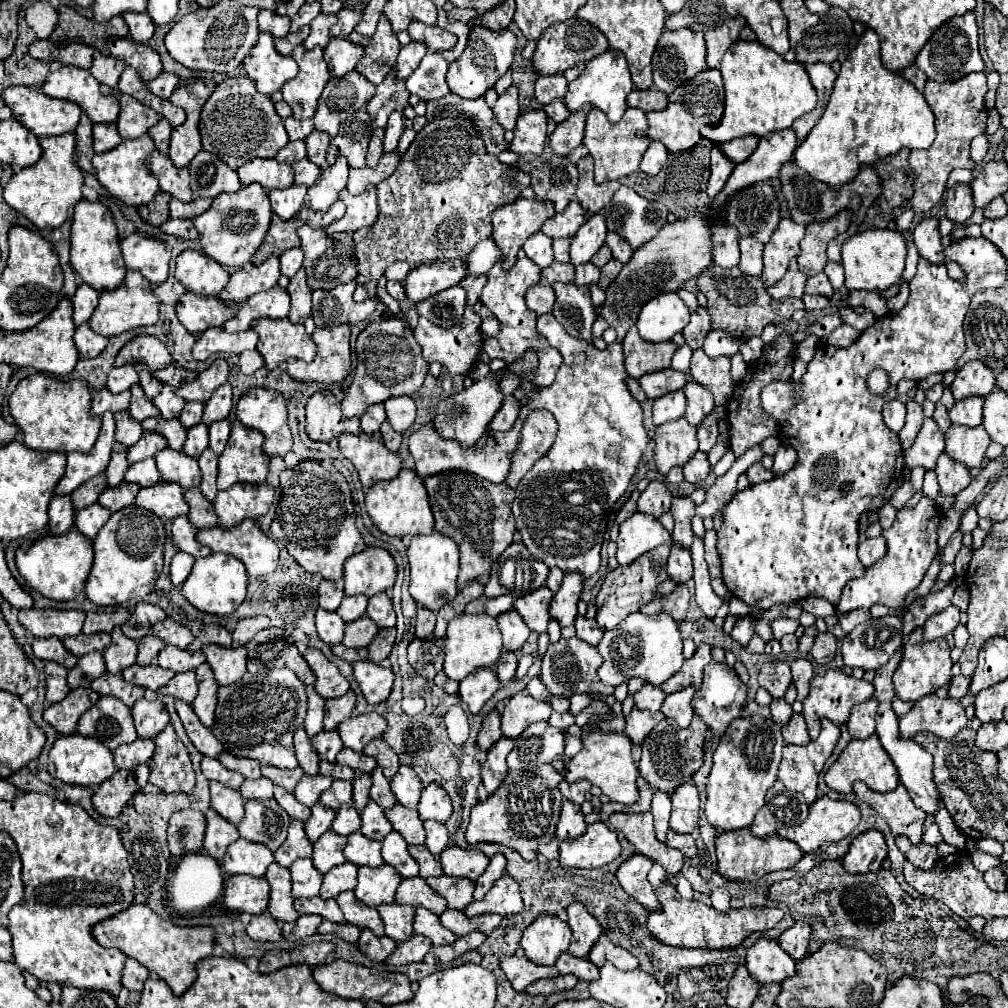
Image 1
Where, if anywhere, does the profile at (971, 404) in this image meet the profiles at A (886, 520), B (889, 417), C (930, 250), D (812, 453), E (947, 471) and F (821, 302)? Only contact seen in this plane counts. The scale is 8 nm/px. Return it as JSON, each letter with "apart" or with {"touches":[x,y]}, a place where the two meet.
{"A":"apart","B":"apart","C":"apart","D":"apart","E":"apart","F":"apart"}

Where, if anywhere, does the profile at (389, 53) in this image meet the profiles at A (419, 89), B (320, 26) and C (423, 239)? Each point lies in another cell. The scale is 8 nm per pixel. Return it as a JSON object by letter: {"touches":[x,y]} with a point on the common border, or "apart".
{"A":"apart","B":"apart","C":"apart"}

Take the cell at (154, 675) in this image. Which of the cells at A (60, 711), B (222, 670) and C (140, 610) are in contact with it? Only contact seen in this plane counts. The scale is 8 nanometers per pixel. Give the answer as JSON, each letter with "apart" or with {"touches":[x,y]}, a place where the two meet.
{"A":"apart","B":"apart","C":"apart"}

